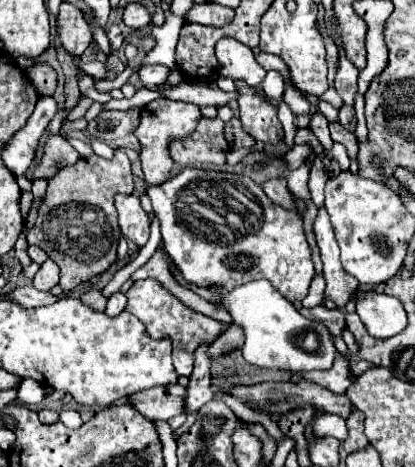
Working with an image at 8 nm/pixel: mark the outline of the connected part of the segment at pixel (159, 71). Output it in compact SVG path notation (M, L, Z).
M150 64L150 66L142 66L138 74L140 74L140 80L142 80L144 86L154 86L154 84L166 82L170 68L162 66L162 64Z

